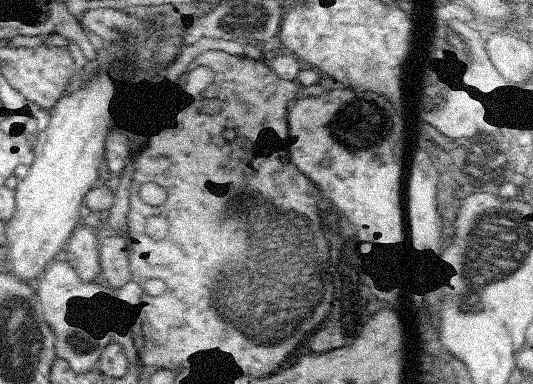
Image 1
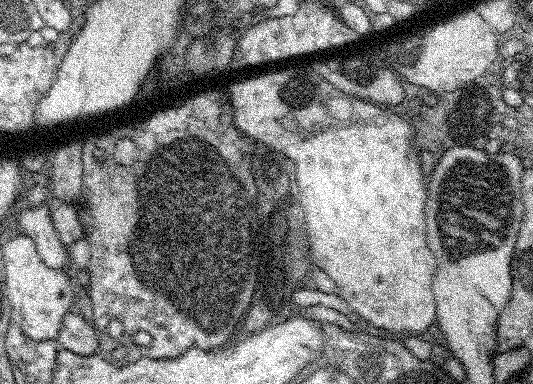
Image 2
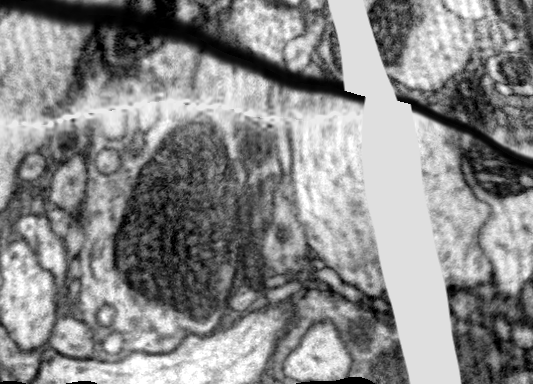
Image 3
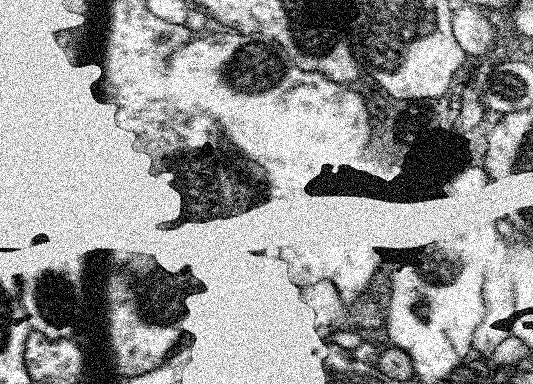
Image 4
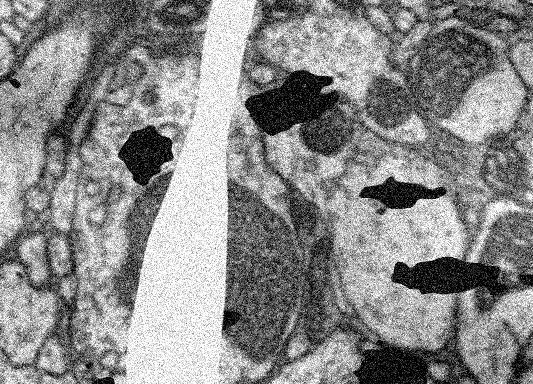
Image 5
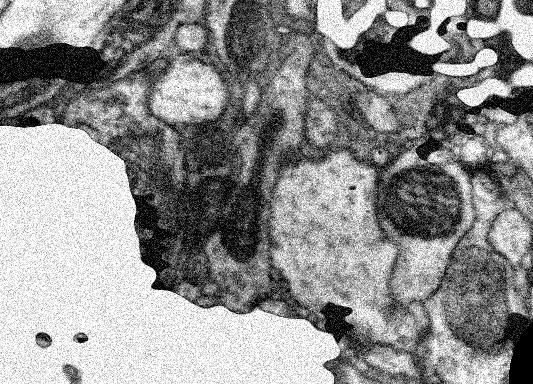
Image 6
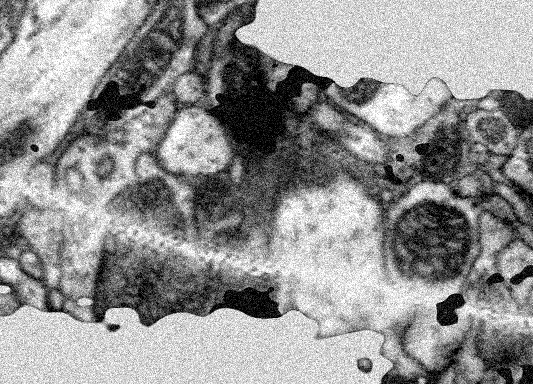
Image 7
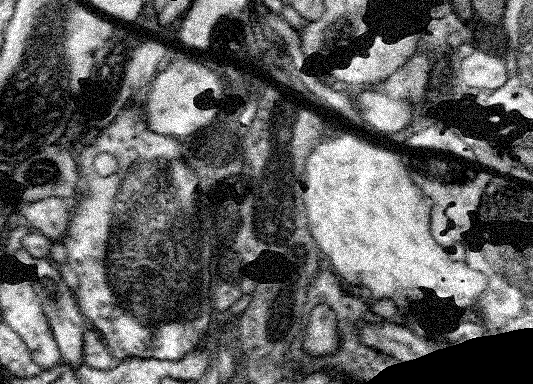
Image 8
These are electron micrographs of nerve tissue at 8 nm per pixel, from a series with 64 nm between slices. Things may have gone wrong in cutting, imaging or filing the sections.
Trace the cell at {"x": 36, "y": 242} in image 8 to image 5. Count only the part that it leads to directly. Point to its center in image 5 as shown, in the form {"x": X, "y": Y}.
{"x": 60, "y": 252}

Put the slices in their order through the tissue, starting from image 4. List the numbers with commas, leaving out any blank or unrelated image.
4, 1, 5, 2, 3, 7, 6, 8

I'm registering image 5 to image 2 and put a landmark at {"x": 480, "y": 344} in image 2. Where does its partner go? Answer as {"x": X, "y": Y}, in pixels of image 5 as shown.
{"x": 498, "y": 372}

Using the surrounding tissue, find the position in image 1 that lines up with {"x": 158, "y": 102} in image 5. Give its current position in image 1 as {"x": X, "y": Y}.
{"x": 219, "y": 107}

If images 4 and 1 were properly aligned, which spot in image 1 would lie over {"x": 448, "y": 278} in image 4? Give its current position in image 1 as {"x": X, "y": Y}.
{"x": 504, "y": 276}

